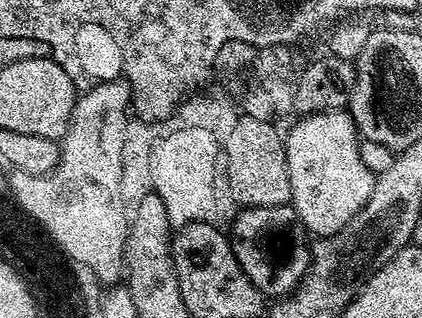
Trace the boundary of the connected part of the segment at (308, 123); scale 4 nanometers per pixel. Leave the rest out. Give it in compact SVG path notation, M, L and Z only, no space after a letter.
M330 110L326 114L306 114L295 119L292 131L284 138L286 164L290 176L291 206L296 209L299 225L305 226L316 238L329 238L338 233L351 218L370 200L374 176L362 164L361 137L351 113Z

